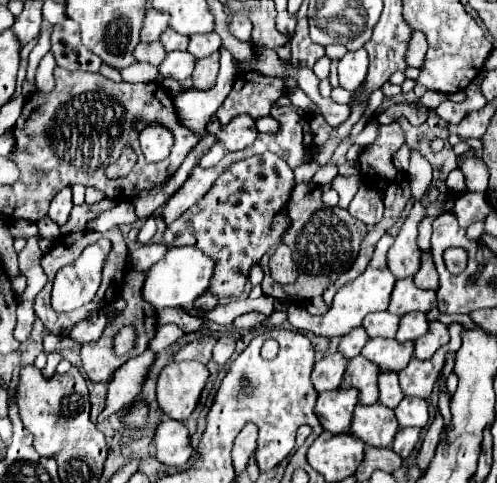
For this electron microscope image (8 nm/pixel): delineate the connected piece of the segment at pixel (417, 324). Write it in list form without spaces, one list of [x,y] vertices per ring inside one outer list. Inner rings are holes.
[[[409,313],[409,315],[401,317],[399,331],[395,337],[403,343],[403,341],[413,341],[413,339],[425,335],[427,331],[429,331],[427,315],[425,313]]]

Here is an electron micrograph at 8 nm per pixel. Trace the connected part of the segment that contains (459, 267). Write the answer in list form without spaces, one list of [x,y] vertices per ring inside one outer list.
[[[461,247],[445,249],[443,259],[445,259],[445,265],[447,265],[447,269],[449,269],[451,273],[461,273],[461,271],[465,271],[465,267],[467,267],[467,251],[461,249]]]

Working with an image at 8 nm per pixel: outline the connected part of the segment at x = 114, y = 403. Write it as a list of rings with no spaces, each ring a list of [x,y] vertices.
[[[147,349],[145,353],[129,359],[129,363],[125,363],[113,373],[107,389],[107,409],[105,409],[107,413],[119,413],[143,391],[143,385],[155,359],[157,353]]]

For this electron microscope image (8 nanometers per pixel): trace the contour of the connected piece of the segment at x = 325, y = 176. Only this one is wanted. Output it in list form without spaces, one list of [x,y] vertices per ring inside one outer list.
[[[325,165],[325,167],[321,167],[321,169],[313,175],[311,183],[323,187],[323,185],[329,185],[329,183],[335,179],[335,175],[337,175],[337,167],[335,167],[335,165]]]

